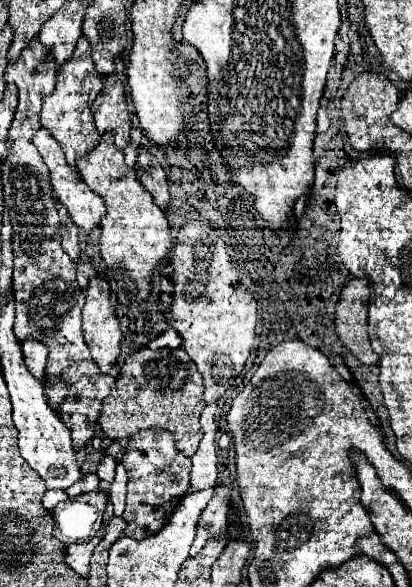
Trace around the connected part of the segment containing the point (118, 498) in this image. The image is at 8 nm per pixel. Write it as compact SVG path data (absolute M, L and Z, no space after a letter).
M117 464L117 474L115 474L115 478L111 482L111 490L109 490L115 516L123 514L123 508L125 508L125 486L127 486L127 470L123 468L123 464Z

